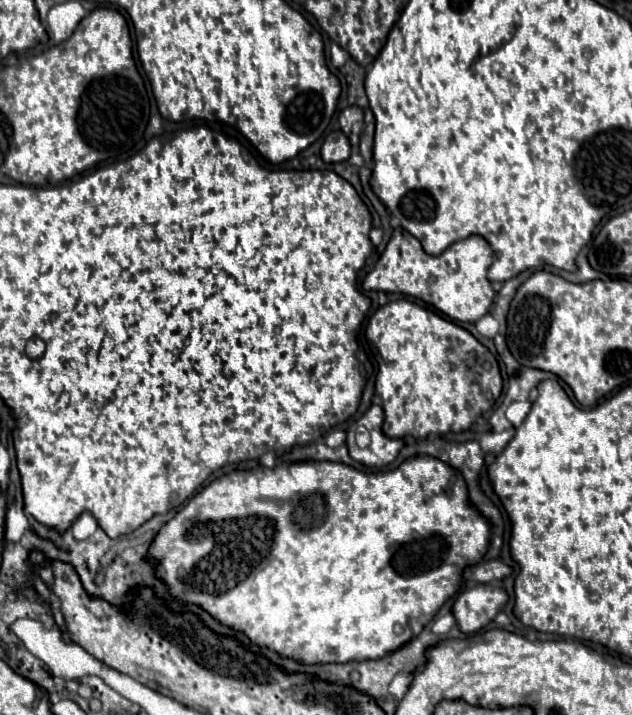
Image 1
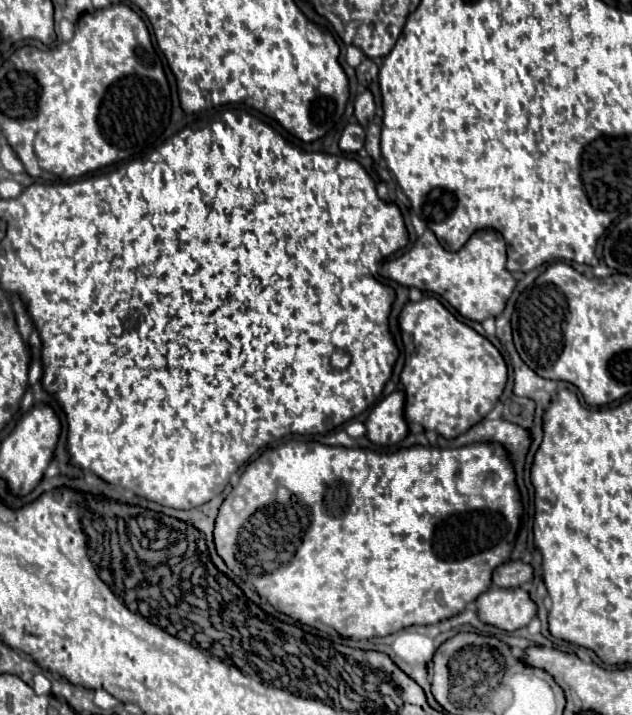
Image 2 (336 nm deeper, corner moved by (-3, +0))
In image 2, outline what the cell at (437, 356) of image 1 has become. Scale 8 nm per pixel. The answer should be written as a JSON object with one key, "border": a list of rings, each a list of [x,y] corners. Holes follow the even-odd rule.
{"border":[[[435,297],[407,303],[399,315],[399,329],[407,347],[405,365],[399,377],[405,387],[405,419],[419,423],[423,429],[437,431],[445,439],[453,439],[479,423],[499,401],[507,383],[507,365],[497,347],[465,323],[457,321]]]}

